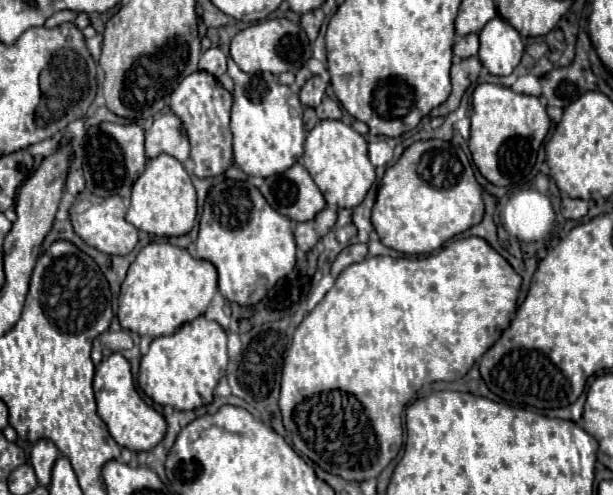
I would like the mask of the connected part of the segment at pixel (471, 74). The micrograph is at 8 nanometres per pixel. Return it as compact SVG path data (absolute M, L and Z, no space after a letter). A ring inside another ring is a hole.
M471 56L471 58L465 58L465 60L457 60L453 66L451 66L451 94L449 98L431 110L431 116L447 116L449 112L457 110L459 102L461 102L461 96L463 92L469 88L469 84L473 84L479 76L479 70L481 70L481 62L477 56Z

